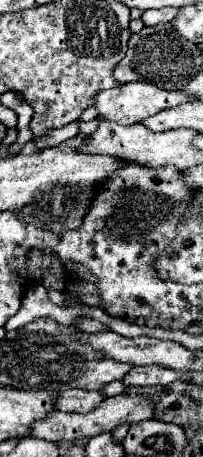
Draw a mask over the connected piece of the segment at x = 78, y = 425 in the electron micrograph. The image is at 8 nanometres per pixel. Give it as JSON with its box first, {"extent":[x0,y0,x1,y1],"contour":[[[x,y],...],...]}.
{"extent":[30,395,152,441],"contour":[[[116,395],[106,397],[94,411],[88,413],[68,413],[68,411],[50,411],[44,419],[38,419],[30,425],[30,437],[38,437],[44,441],[76,441],[76,439],[90,439],[100,433],[110,433],[118,425],[124,423],[138,423],[144,419],[152,419],[152,403],[140,395]]]}

